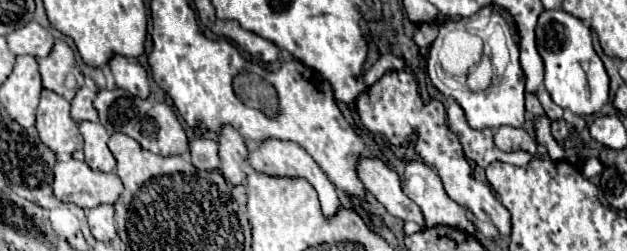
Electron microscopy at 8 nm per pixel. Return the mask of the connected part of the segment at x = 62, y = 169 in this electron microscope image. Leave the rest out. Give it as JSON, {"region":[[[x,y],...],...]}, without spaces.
{"region":[[[78,160],[58,162],[54,168],[54,196],[62,202],[74,202],[84,210],[114,204],[122,192],[124,186],[116,172],[98,172]]]}

